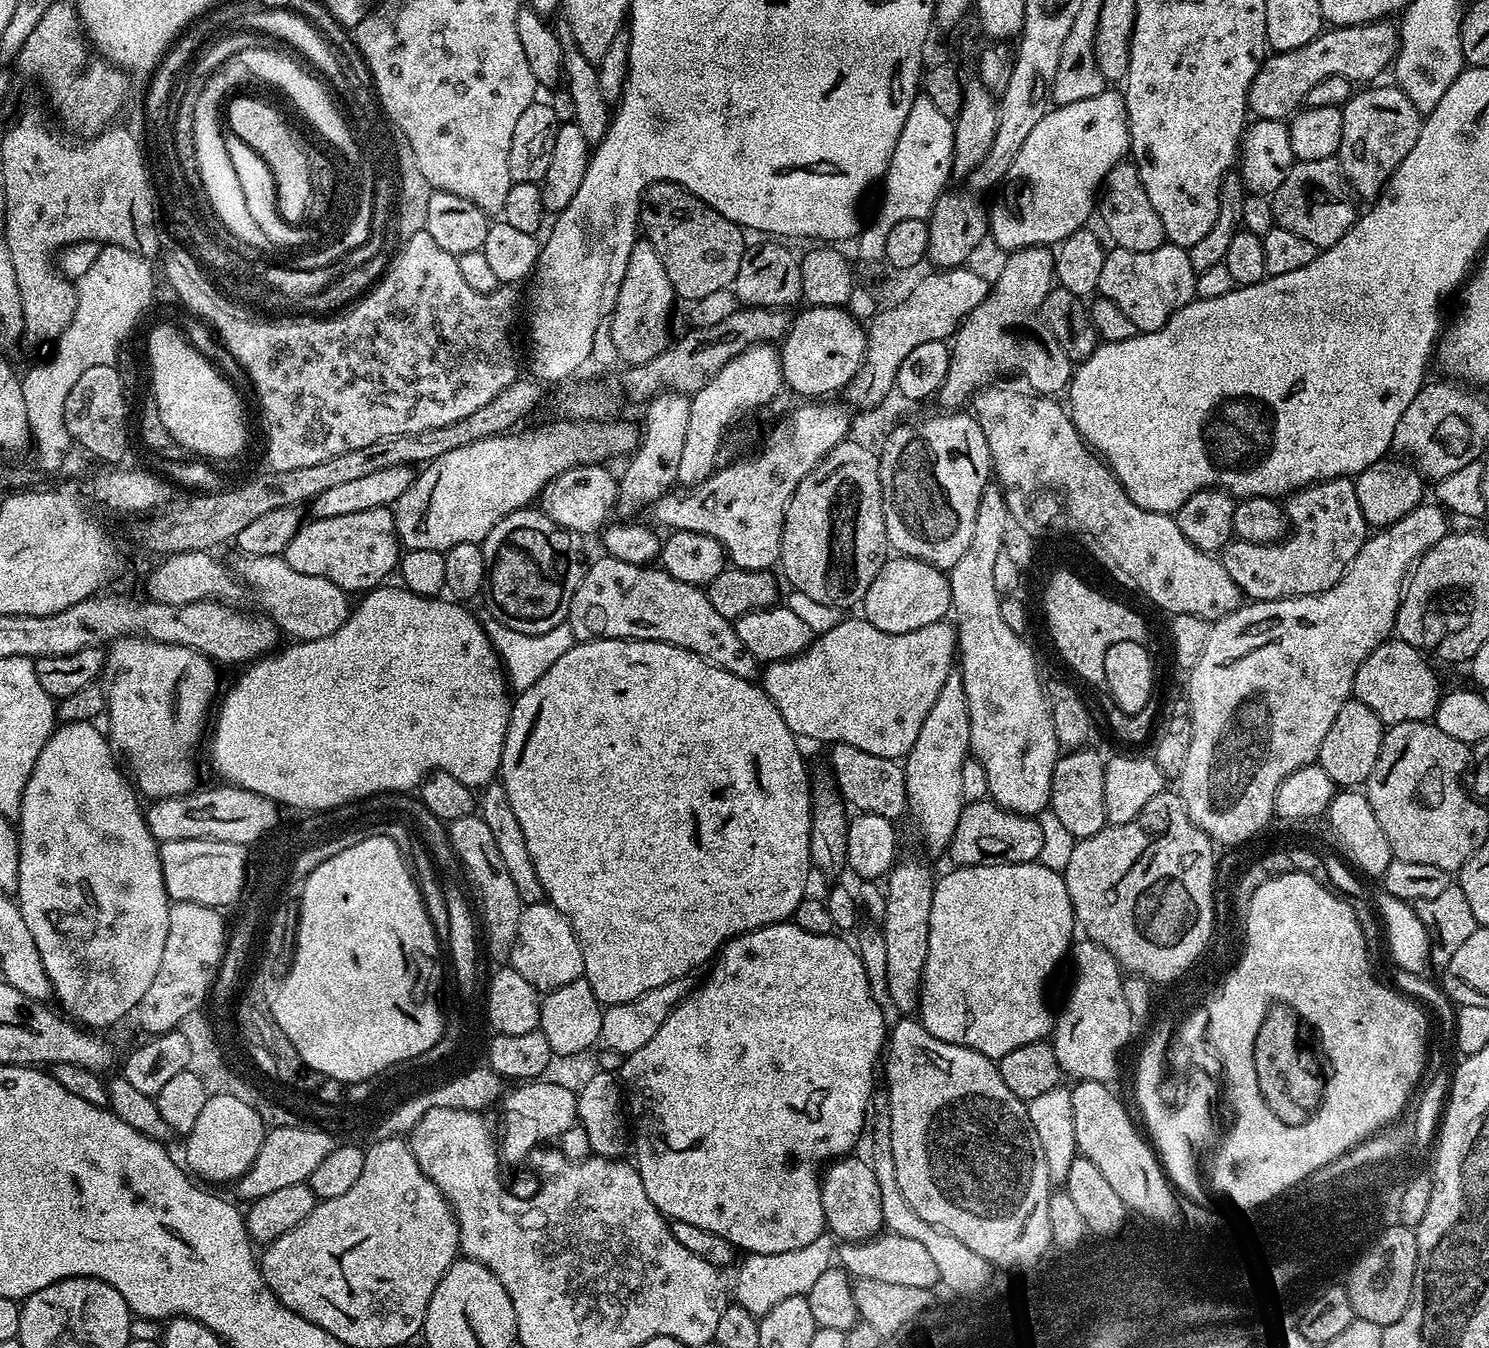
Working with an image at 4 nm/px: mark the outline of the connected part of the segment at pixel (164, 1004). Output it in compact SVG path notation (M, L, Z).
M178 900L171 905L162 962L158 962L158 974L154 974L154 982L150 982L138 1005L140 1024L148 1034L163 1036L179 1029L191 1012L198 1011L203 1004L205 1007L224 958L226 929L220 916L223 915L217 909L198 902Z

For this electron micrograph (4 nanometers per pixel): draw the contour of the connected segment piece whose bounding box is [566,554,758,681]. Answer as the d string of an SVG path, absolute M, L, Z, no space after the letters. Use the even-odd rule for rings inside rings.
M607 554L601 555L601 560L596 560L587 565L582 582L578 586L578 590L574 590L574 598L570 602L570 610L568 611L568 618L566 623L570 626L570 630L576 635L577 641L583 642L585 640L657 640L658 642L666 642L673 644L679 648L690 650L694 654L704 657L714 666L718 666L722 670L726 670L730 674L734 674L743 680L755 681L758 676L758 662L750 654L750 650L746 650L742 646L742 638L738 638L736 633L736 625L731 620L722 618L722 614L718 614L718 610L714 610L714 606L710 606L710 598L707 591L703 587L687 584L686 582L678 582L669 572L665 572L659 566L641 566L638 564L627 564L618 558L609 556Z

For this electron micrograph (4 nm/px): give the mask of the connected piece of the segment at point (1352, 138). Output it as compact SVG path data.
M1390 84L1357 91L1342 106L1342 142L1337 159L1348 180L1349 188L1361 200L1375 201L1383 192L1389 177L1403 158L1414 148L1420 136L1422 116L1400 87Z

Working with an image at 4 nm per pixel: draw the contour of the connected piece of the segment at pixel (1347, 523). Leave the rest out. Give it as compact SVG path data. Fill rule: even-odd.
M1351 479L1321 480L1318 484L1289 495L1286 503L1288 503L1286 515L1290 531L1283 540L1275 544L1255 544L1233 539L1232 543L1219 553L1218 558L1223 562L1226 574L1234 578L1241 593L1249 601L1285 600L1330 590L1330 586L1334 586L1344 577L1345 570L1350 566L1350 562L1354 562L1358 550L1362 550L1365 539L1369 535L1370 526L1365 523L1362 512L1358 510L1356 486Z

